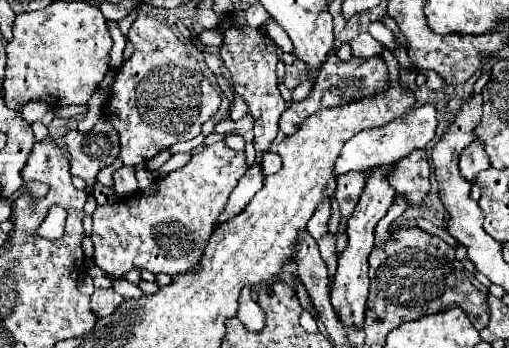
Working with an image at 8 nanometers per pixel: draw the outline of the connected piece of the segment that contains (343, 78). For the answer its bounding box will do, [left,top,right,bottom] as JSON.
[279,54,389,134]

